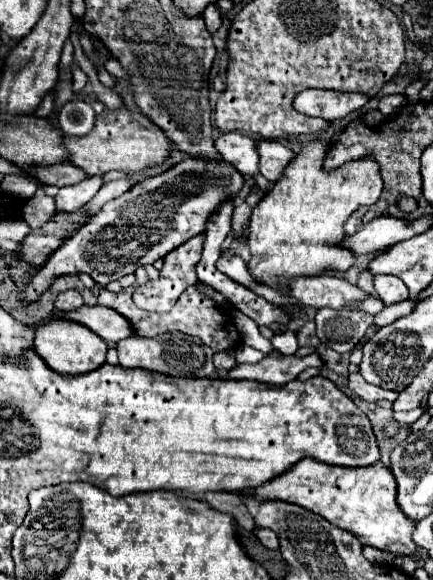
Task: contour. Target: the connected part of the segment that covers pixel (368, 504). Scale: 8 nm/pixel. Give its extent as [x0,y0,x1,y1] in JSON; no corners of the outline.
[233,457,417,555]

